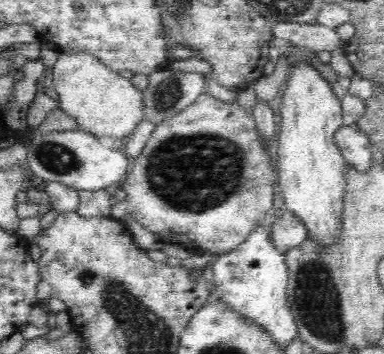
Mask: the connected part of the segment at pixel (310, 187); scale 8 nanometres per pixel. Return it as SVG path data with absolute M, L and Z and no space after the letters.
M299 62L297 68L291 72L289 86L285 94L281 94L280 104L281 132L278 133L278 151L281 156L275 164L277 183L281 184L281 195L284 198L286 211L298 216L307 229L308 238L315 241L319 247L329 247L335 244L341 233L341 214L343 214L343 194L346 186L345 164L340 148L335 144L334 134L343 128L342 105L337 97L333 96L331 86L325 84L321 73Z

